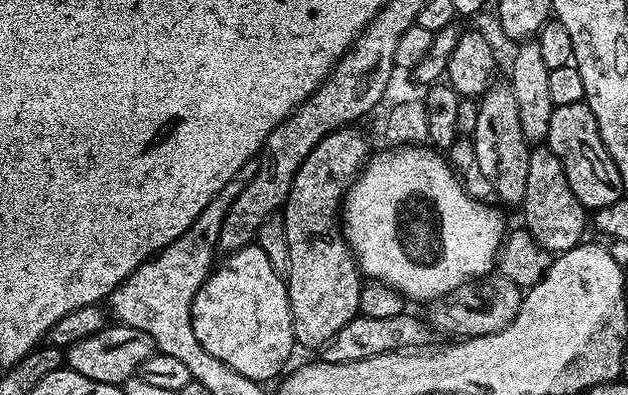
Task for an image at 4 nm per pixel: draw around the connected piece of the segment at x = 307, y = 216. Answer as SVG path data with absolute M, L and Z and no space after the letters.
M358 127L330 133L300 163L300 171L292 179L292 191L281 210L288 231L288 251L292 251L292 271L288 278L290 314L294 320L294 339L301 348L303 345L306 349L321 350L344 323L359 316L364 277L340 228L340 210L346 190L368 160L369 149Z

